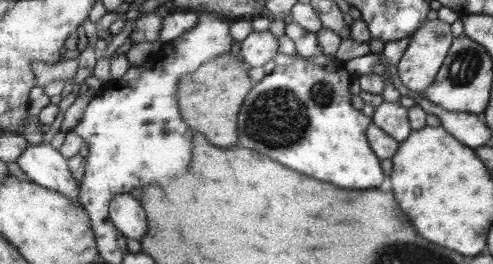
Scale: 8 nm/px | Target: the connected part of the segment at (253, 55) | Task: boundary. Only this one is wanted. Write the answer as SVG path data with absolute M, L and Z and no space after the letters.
M253 30L240 42L240 57L250 67L262 67L278 52L278 39L269 31Z

